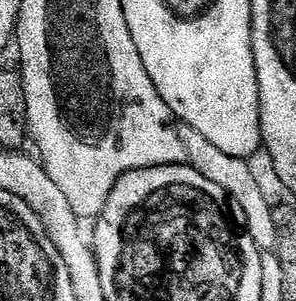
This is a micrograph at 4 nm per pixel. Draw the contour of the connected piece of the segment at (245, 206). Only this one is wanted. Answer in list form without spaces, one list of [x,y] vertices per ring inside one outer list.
[[[180,124],[178,131],[182,146],[186,146],[190,167],[198,170],[198,174],[202,174],[202,178],[210,178],[210,182],[222,186],[222,190],[228,195],[231,203],[235,207],[236,204],[240,207],[240,212],[244,215],[245,222],[248,223],[246,234],[250,238],[254,238],[257,248],[261,250],[275,249],[278,220],[276,224],[275,218],[272,217],[273,205],[268,204],[266,198],[262,198],[262,190],[258,190],[258,185],[255,184],[254,177],[250,174],[247,159],[222,154],[222,150],[218,150],[218,146],[214,146],[210,142],[210,138],[202,138],[202,134],[198,134],[198,130],[194,130],[189,124]]]

